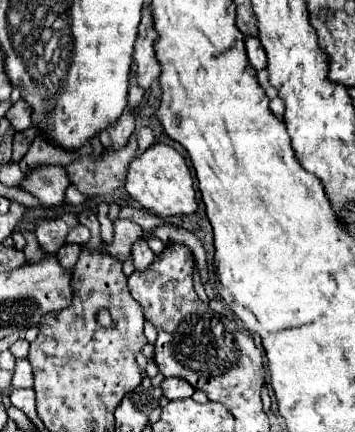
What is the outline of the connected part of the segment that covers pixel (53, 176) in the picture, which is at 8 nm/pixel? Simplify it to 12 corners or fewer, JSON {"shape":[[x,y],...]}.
{"shape":[[40,167],[22,189],[60,205],[70,185],[64,167]]}

